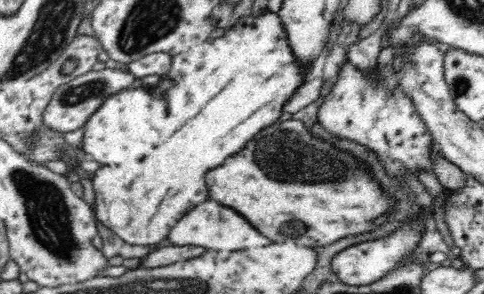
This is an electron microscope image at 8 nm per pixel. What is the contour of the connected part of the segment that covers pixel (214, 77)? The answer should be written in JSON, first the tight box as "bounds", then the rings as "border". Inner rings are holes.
{"bounds":[92,12,312,246],"border":[[[267,12],[263,15],[252,17],[252,15],[243,16],[241,18],[233,18],[229,20],[228,27],[225,29],[224,35],[213,42],[204,41],[200,45],[190,47],[188,50],[180,52],[171,57],[171,67],[168,74],[162,75],[159,82],[151,88],[153,92],[162,93],[162,98],[166,100],[166,110],[168,110],[168,116],[164,120],[164,126],[158,128],[158,138],[152,146],[148,146],[148,154],[138,160],[136,156],[134,158],[126,158],[126,160],[120,160],[120,164],[102,164],[101,168],[94,173],[92,185],[94,186],[94,207],[92,212],[94,213],[95,221],[100,223],[103,227],[110,229],[114,234],[118,235],[124,242],[128,244],[134,244],[136,246],[151,246],[161,245],[160,242],[168,236],[170,228],[176,224],[176,220],[181,218],[190,210],[194,208],[196,204],[208,200],[208,190],[206,190],[206,182],[204,182],[204,174],[221,166],[226,161],[227,157],[240,152],[244,148],[244,144],[250,140],[250,138],[256,136],[260,130],[266,128],[266,126],[272,125],[278,121],[278,118],[282,116],[282,104],[292,96],[292,92],[302,86],[306,76],[312,72],[312,65],[309,67],[300,67],[296,61],[294,61],[294,55],[292,55],[292,49],[288,45],[288,39],[286,39],[286,33],[282,29],[282,23],[280,23],[280,17],[276,13]]]}

